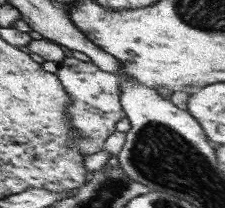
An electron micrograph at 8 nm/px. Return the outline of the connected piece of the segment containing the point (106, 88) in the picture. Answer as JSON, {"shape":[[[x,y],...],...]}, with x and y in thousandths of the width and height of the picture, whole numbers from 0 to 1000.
{"shape":[[[284,279],[258,308],[249,361],[289,409],[311,462],[311,514],[293,524],[342,654],[298,692],[316,716],[347,716],[373,750],[458,721],[462,673],[516,630],[516,591],[556,563],[538,510],[538,385],[520,365],[462,346],[409,298],[382,303],[338,279]]]}

